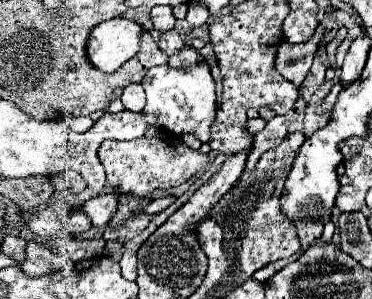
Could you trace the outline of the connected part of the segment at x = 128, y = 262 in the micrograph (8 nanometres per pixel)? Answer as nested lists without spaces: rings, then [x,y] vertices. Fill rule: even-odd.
[[[125,252],[121,258],[121,274],[127,280],[135,280],[137,278],[137,256],[131,252]]]

